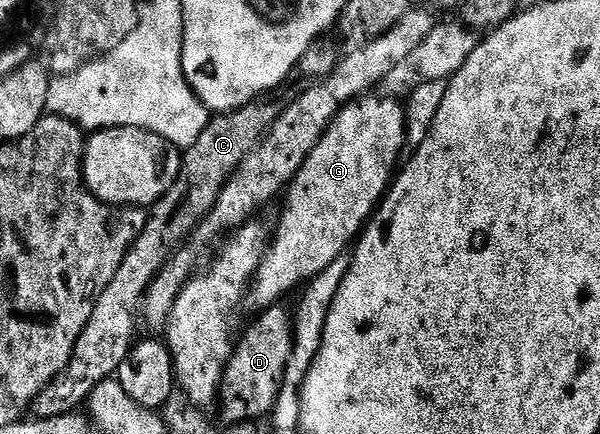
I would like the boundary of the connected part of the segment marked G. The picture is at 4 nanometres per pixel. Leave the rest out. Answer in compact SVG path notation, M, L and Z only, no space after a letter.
M362 96L352 101L333 117L333 123L284 191L285 207L281 210L281 219L277 222L277 230L275 226L272 231L269 249L261 257L257 275L253 277L253 285L247 295L247 306L253 312L278 305L288 290L295 289L297 285L300 287L316 274L323 273L340 254L346 253L345 245L349 241L352 243L364 231L373 211L380 206L402 161L401 153L407 150L405 106L397 103L400 101L393 96L373 97Z

